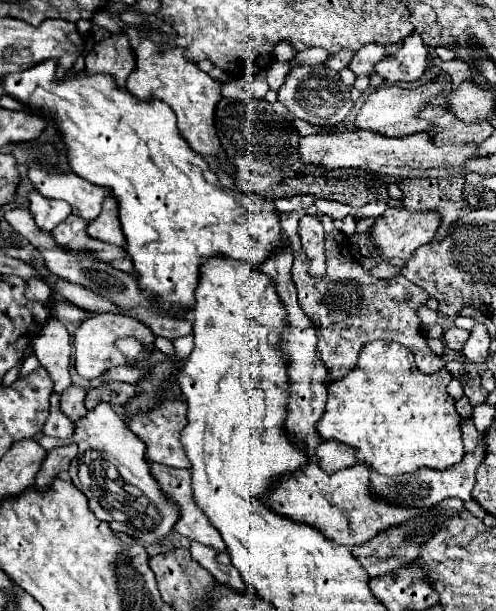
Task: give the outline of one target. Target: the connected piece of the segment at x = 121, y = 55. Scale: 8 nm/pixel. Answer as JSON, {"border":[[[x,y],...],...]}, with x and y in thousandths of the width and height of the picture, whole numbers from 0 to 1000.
{"border":[[[256,57],[208,64],[188,77],[192,90],[171,90],[171,119],[216,119],[248,146],[260,119],[272,113],[272,83]]]}

